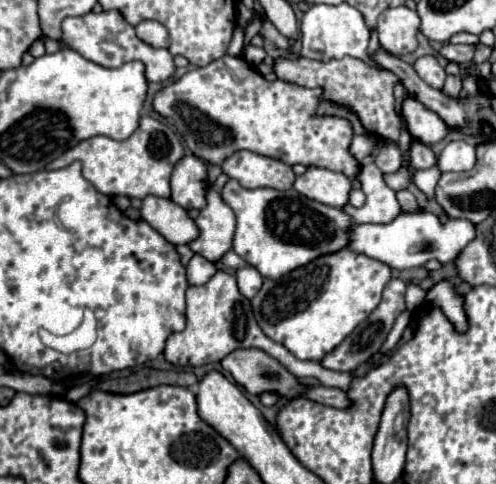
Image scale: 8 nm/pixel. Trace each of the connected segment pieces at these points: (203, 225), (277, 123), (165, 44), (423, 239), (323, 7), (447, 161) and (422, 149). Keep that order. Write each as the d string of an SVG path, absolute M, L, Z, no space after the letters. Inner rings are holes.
M207 184L205 198L207 204L199 210L199 216L195 218L199 236L189 242L189 248L211 262L217 262L227 250L231 250L235 214L221 200L221 194L213 188L213 184Z
M225 54L213 64L195 68L181 80L165 86L157 94L153 108L165 118L175 118L179 132L187 132L189 150L209 164L221 166L235 152L251 150L289 166L303 164L343 172L353 188L361 188L357 180L361 166L349 152L353 126L341 116L317 116L321 96L321 88L303 88L285 80L269 82L243 58Z
M145 20L135 26L137 36L153 48L169 48L169 32L155 20Z
M431 212L419 214L401 214L397 220L389 224L359 224L351 228L351 244L349 248L361 252L369 258L381 260L391 268L415 268L423 266L429 260L439 260L441 264L453 262L463 248L475 240L475 224L461 218L449 218L441 222Z
M313 4L301 18L301 56L311 60L329 62L333 58L341 60L345 56L369 60L367 56L369 44L369 28L361 16L361 12L349 4L329 6L329 4Z
M465 140L449 142L439 154L437 162L441 172L467 172L475 166L475 146Z
M415 142L411 146L411 164L413 164L413 168L431 168L431 166L435 166L435 162L437 162L437 158L435 158L431 148L427 148L419 142Z

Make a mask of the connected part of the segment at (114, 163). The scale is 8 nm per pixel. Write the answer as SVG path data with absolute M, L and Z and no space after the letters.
M143 116L137 132L129 136L127 140L113 140L107 136L93 136L89 140L83 140L81 144L69 148L59 158L55 158L51 164L47 164L47 170L59 170L69 166L71 162L79 160L83 164L83 176L103 194L123 194L129 198L145 198L149 194L159 198L169 198L169 178L173 172L173 166L183 158L185 150L177 134L163 122Z

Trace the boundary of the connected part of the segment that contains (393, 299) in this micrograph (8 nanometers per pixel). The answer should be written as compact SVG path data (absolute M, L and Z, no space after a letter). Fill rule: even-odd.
M391 278L383 290L383 298L381 298L381 304L369 314L367 322L361 322L333 352L329 352L321 364L325 368L331 368L331 370L341 370L341 372L351 372L355 370L359 364L363 364L367 358L373 356L373 352L377 352L381 348L381 344L385 342L395 318L405 310L405 288L407 284L399 278Z

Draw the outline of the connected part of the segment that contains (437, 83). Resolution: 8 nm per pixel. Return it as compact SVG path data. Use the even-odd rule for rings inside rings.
M423 56L423 58L419 58L417 62L415 62L415 72L419 74L419 78L423 80L423 82L427 82L429 86L433 86L433 88L443 88L443 82L445 82L445 70L443 70L443 66L437 62L437 58L435 56Z

